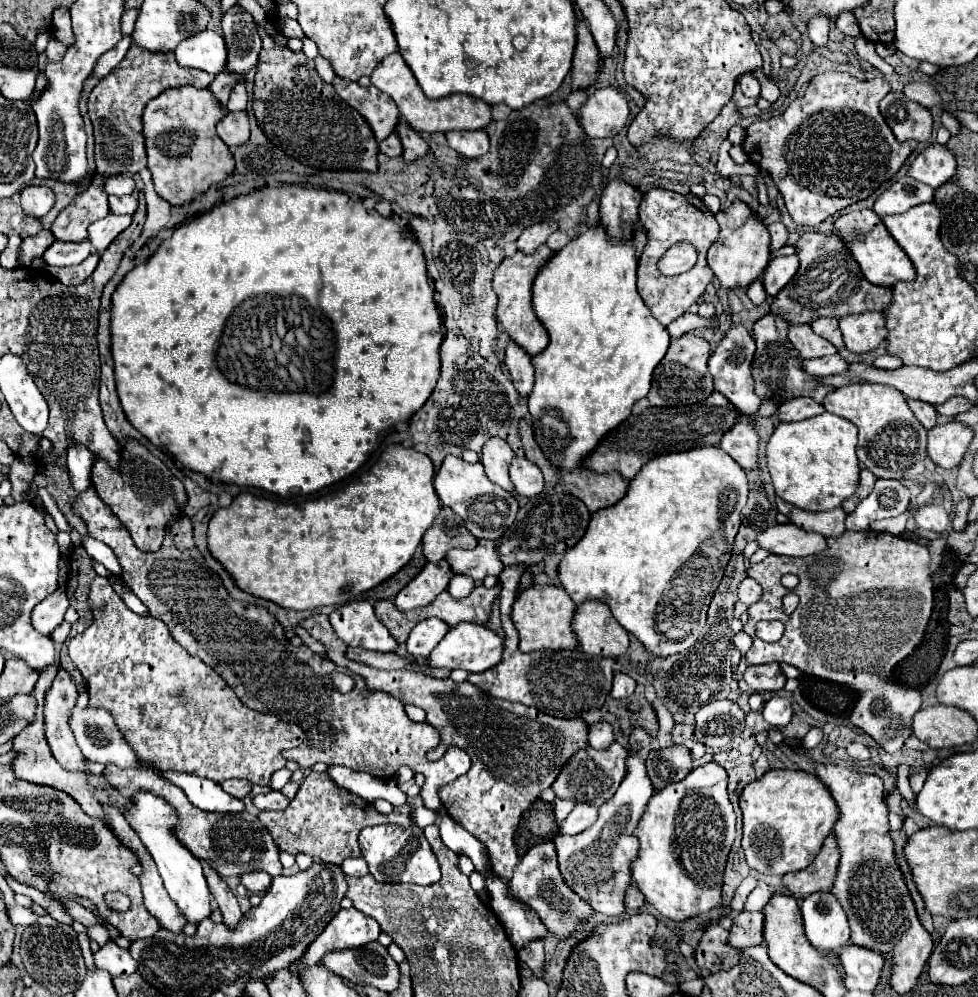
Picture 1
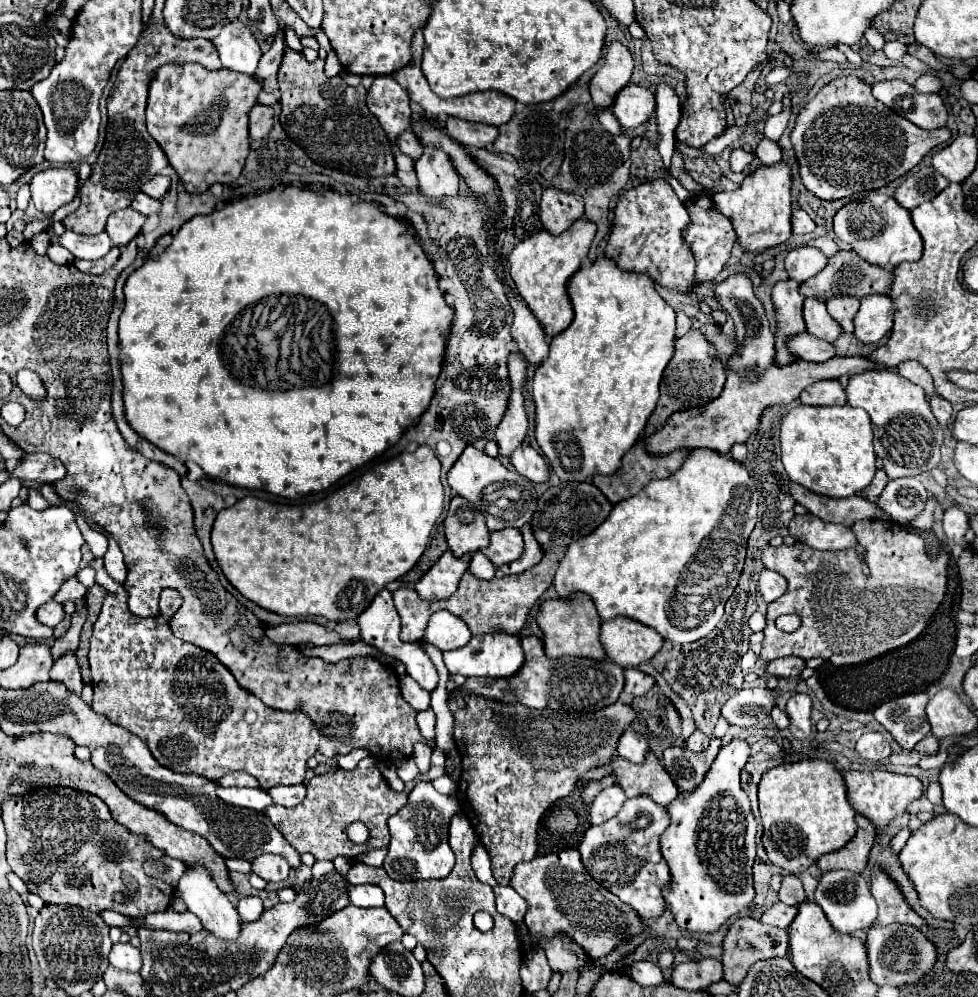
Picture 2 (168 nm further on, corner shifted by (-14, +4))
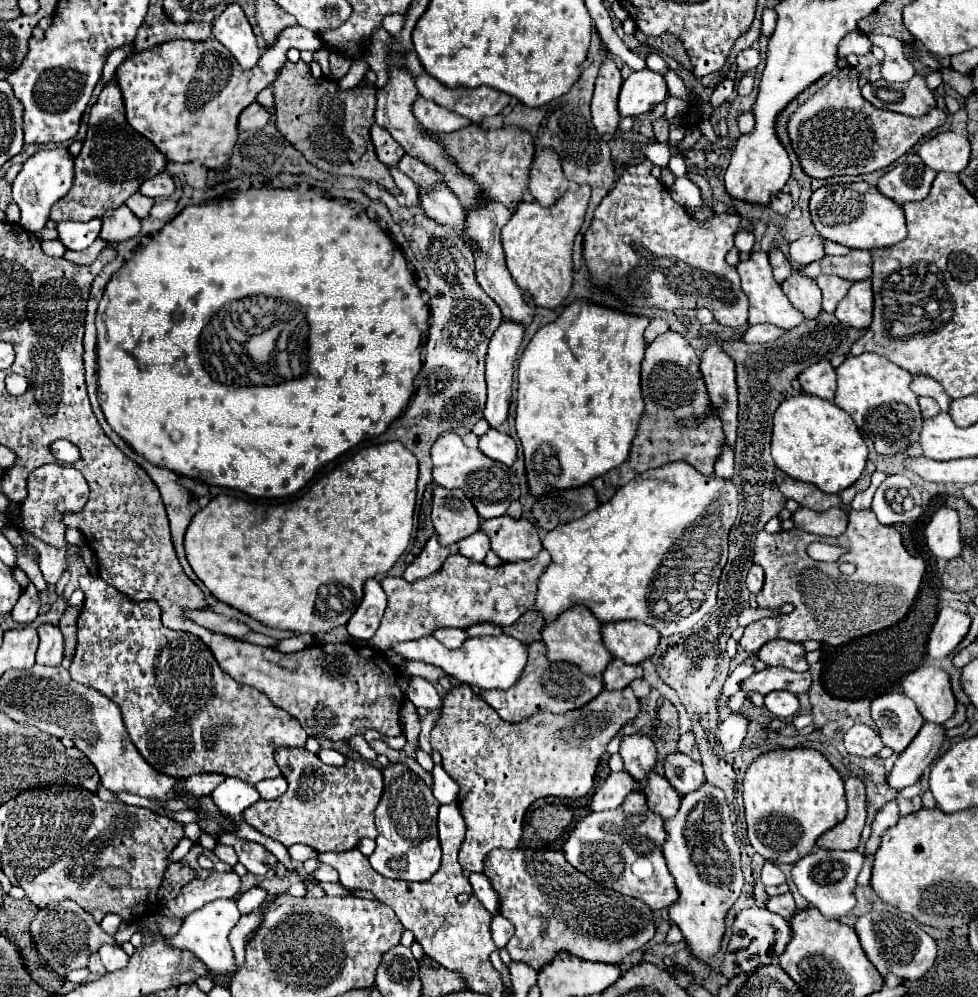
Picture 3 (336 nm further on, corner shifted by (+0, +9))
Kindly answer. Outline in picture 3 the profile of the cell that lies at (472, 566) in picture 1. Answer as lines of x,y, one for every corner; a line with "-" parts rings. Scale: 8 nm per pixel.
498,516
482,524
482,530
492,538
492,550
504,562
534,558
542,550
536,526
526,518

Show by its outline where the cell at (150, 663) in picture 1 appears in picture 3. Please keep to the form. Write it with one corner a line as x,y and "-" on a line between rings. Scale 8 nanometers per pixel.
88,574
80,578
80,588
86,600
78,616
78,646
68,672
72,680
102,692
120,706
132,744
154,770
172,778
216,772
236,776
254,786
260,780
280,776
280,768
274,760
278,748
306,744
308,734
300,722
286,710
274,706
262,692
226,676
210,648
206,648
198,636
162,626
156,600
134,602
102,578
92,578

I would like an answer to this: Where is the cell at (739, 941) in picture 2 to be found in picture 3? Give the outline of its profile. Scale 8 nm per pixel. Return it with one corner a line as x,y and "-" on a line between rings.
746,908
734,920
734,930
732,930
726,958
724,958
720,972
726,978
732,978
734,974
750,972
750,970
764,966
764,964
778,964
790,938
792,938
790,924
782,916
778,916
766,908

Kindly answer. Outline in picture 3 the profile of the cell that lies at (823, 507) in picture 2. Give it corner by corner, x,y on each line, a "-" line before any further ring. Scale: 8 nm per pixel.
774,470
776,472
776,486
782,490
782,494
786,498
792,498
796,500
800,506
804,508
810,508
810,510
828,510
832,506
840,506
840,508
848,508
842,504
842,500
838,498
838,494
826,494
822,492
820,488
812,486
812,484
806,484
806,482
800,482
800,480
794,480
790,478
788,474
784,474
782,470

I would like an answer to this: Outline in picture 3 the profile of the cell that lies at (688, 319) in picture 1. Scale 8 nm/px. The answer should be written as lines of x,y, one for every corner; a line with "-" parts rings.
652,320
644,332
644,340
646,344
652,344
660,334
664,334
668,330
668,322
666,320

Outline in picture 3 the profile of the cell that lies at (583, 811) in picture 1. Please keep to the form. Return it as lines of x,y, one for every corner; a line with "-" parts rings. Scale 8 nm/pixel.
624,770
614,772
608,776
608,780
598,788
598,792
592,796
590,808
594,812
598,810
612,810
618,808
630,792
636,792
636,782
626,774

